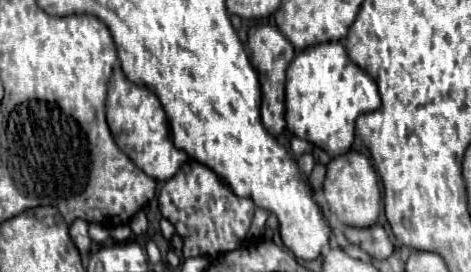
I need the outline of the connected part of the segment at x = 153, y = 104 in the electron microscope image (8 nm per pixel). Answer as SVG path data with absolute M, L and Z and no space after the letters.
M119 64L113 66L113 76L109 80L107 124L111 128L117 146L135 162L137 168L141 168L147 176L155 178L157 182L169 180L169 176L173 176L187 160L187 154L173 146L167 116L157 96L149 88L129 82L121 72Z

